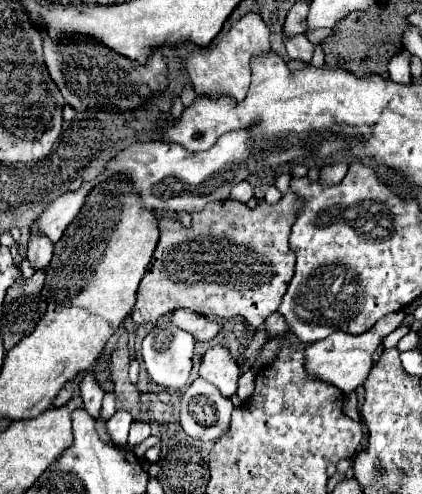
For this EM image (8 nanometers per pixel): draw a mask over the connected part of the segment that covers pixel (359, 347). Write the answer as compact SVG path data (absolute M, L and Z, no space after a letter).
M392 312L392 314L386 314L380 322L376 322L376 326L372 330L368 330L360 336L336 332L336 334L330 334L328 338L320 340L320 342L310 344L306 348L306 370L310 372L310 376L324 380L328 384L334 384L336 388L340 388L346 394L356 390L358 386L364 384L368 370L372 368L372 354L384 342L384 338L402 324L404 316L406 316L404 312Z

